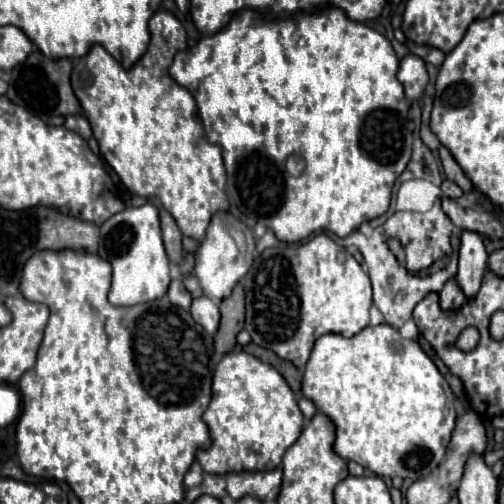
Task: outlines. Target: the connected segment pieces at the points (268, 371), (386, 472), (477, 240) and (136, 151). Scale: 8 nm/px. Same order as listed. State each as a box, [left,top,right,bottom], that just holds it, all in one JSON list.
[[196,351,304,473],[302,323,456,481],[458,231,488,297],[72,11,230,241]]

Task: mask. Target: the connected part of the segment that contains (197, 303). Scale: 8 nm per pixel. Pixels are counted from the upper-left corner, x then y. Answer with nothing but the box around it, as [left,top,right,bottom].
[190,297,220,335]

